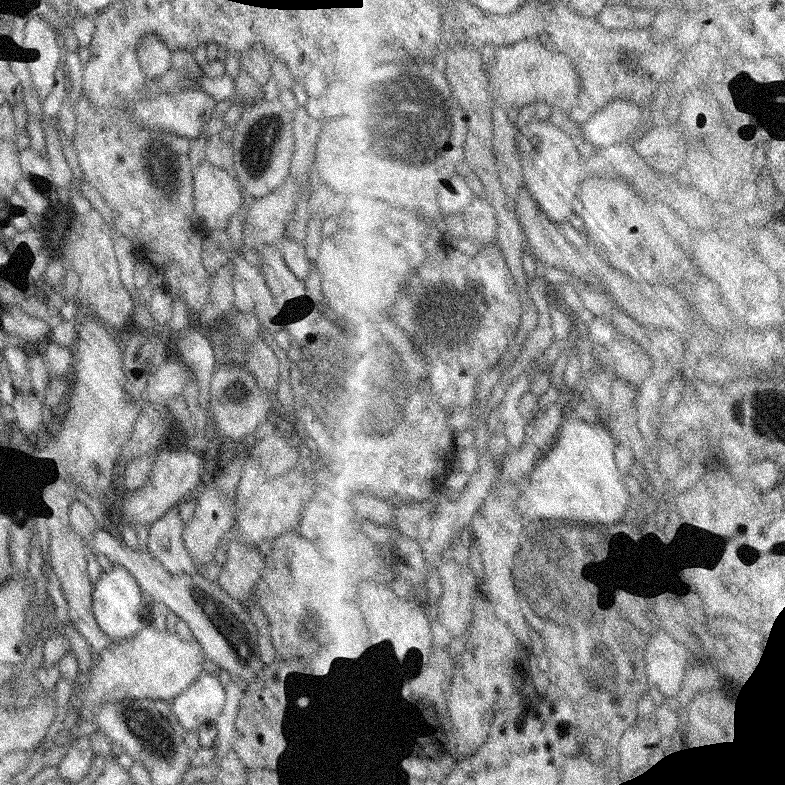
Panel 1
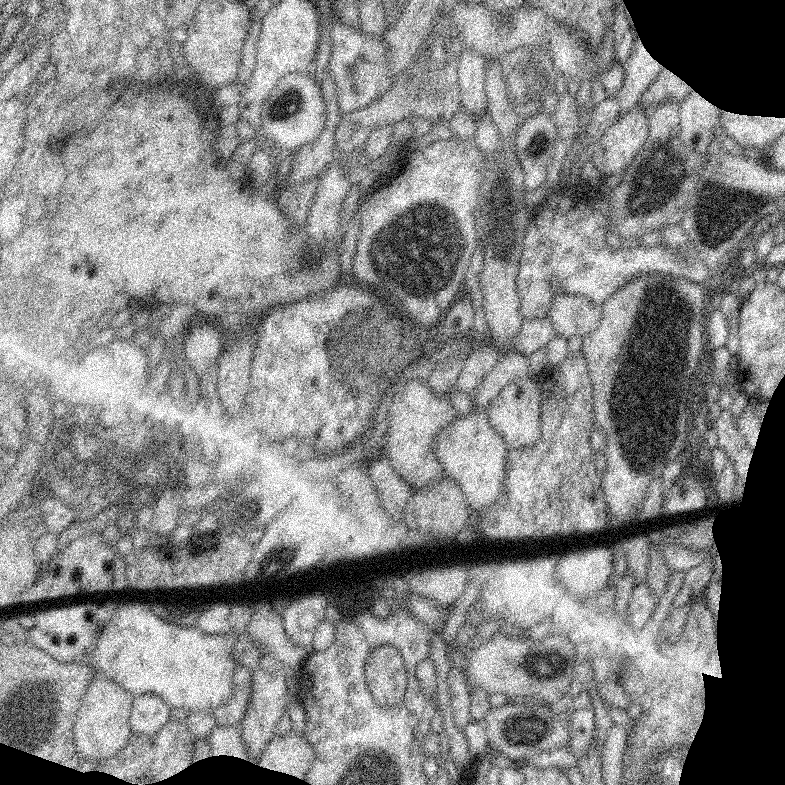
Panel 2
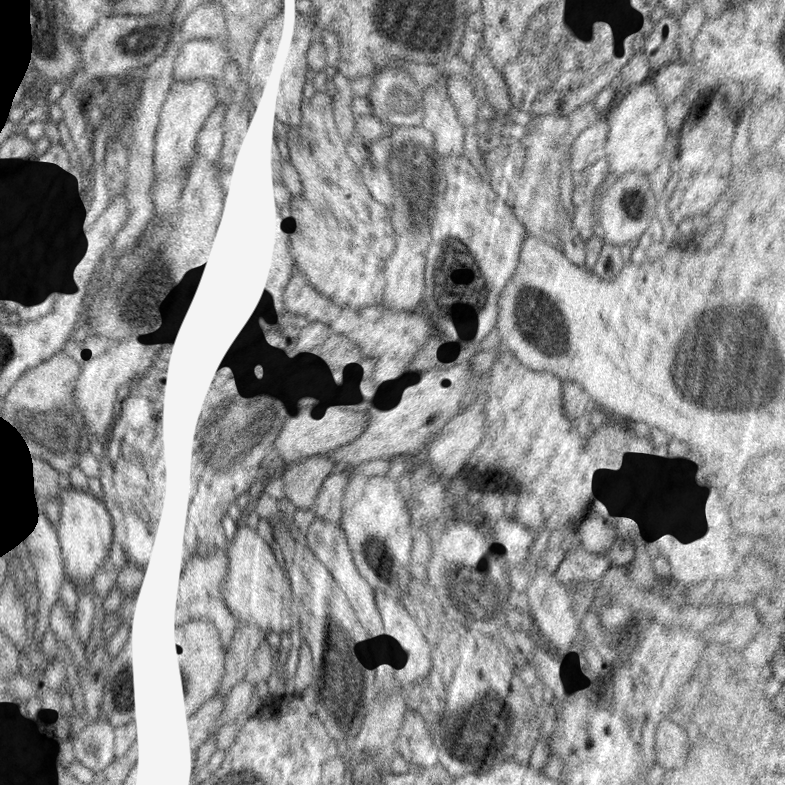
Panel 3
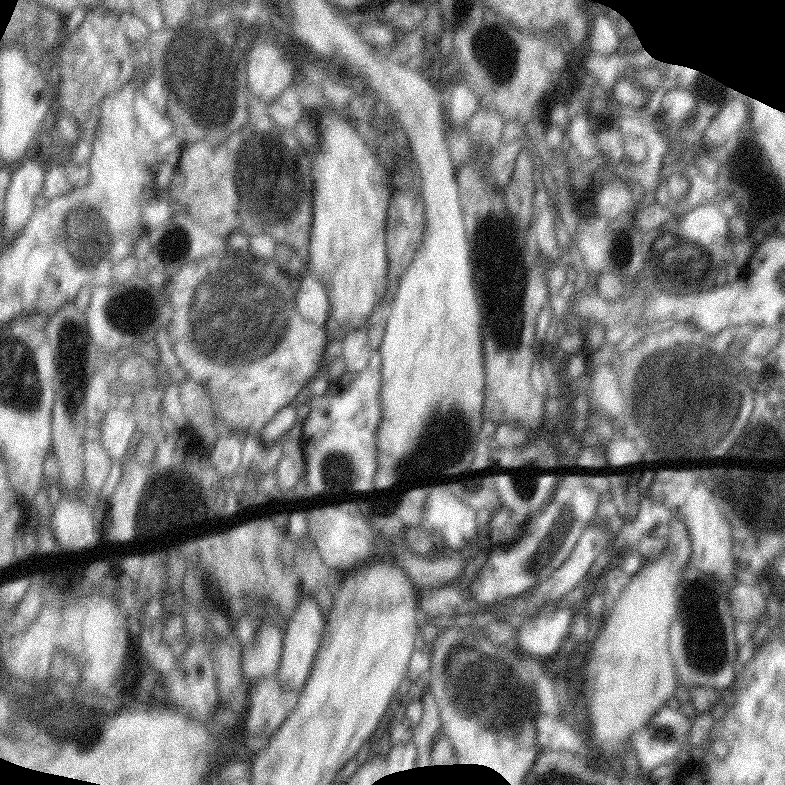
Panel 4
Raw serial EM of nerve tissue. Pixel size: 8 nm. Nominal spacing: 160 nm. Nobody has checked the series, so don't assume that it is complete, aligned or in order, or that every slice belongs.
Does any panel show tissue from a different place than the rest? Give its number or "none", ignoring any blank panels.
4

